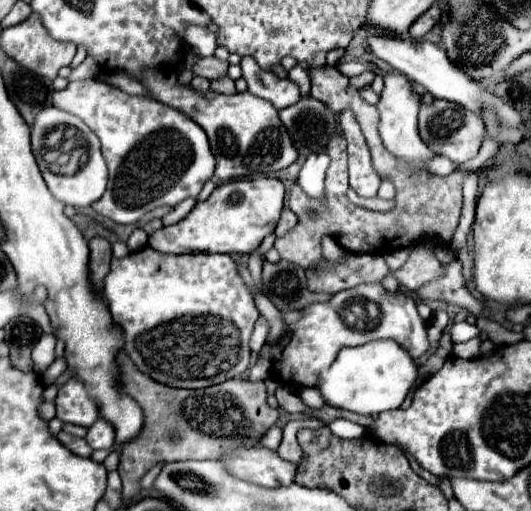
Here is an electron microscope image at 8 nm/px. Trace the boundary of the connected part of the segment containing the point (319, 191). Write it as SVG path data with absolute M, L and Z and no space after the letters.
M327 151L309 155L303 169L299 171L299 185L309 197L323 197L323 179L329 167Z

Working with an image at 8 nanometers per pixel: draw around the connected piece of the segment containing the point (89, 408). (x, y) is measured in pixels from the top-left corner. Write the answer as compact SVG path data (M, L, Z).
M69 379L55 397L57 419L63 423L73 423L81 427L91 427L99 417L99 407L89 397L87 387L79 379Z

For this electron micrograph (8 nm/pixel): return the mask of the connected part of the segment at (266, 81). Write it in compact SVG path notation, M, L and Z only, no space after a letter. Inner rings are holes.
M243 57L241 69L243 69L243 77L249 85L249 93L253 93L261 99L267 99L269 103L273 103L275 109L291 107L293 103L297 103L301 99L299 87L291 79L279 79L275 73L263 71L255 63L255 59Z

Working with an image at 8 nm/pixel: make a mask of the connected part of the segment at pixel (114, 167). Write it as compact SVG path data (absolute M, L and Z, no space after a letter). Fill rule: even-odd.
M85 79L69 83L63 91L55 91L53 105L83 119L83 123L99 137L103 157L109 167L109 183L103 197L97 199L91 207L115 223L131 225L155 207L173 207L187 197L197 197L205 181L213 177L215 157L209 149L207 133L191 117L181 115L181 111L175 111L173 107L157 99L149 99L143 95L127 95L113 85L95 79Z

